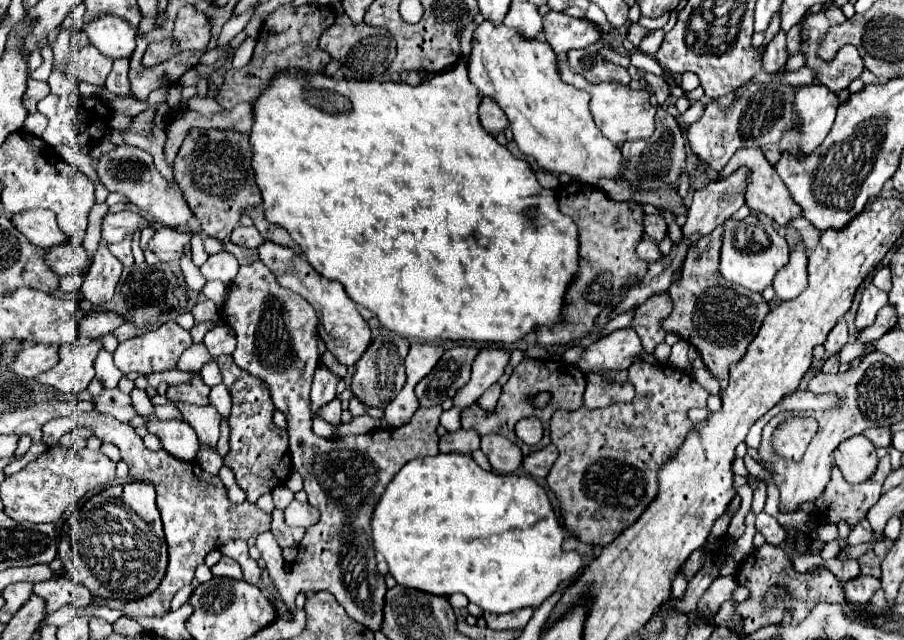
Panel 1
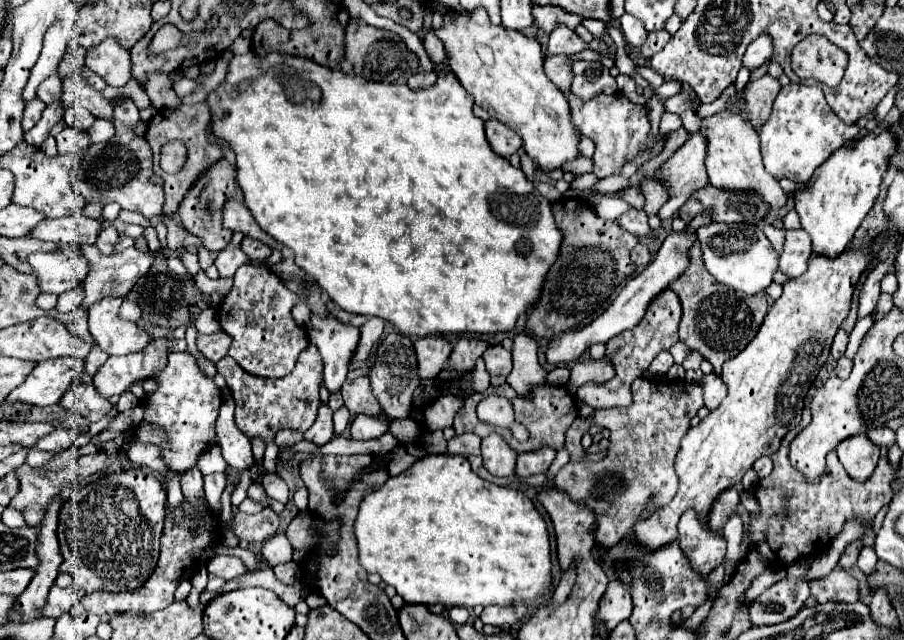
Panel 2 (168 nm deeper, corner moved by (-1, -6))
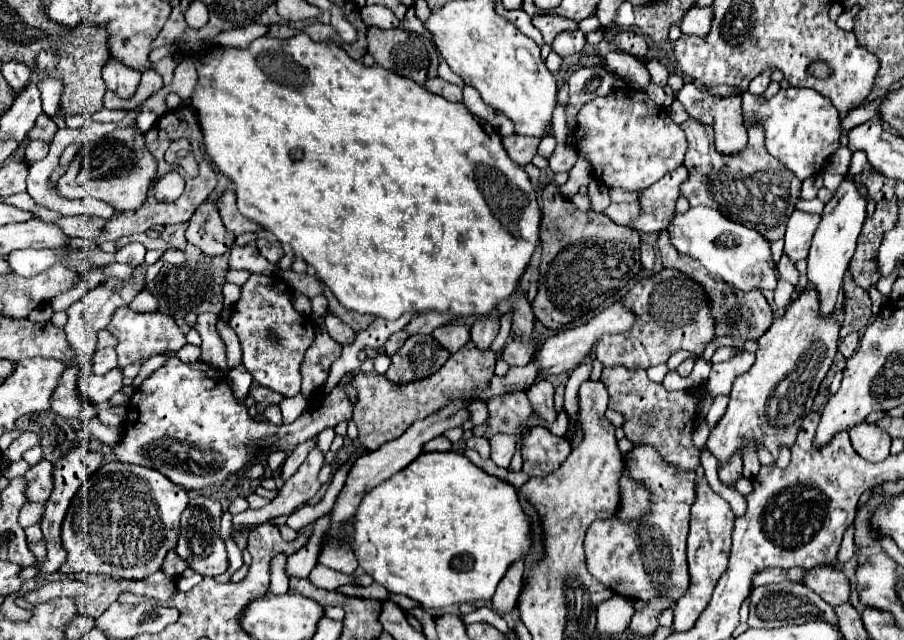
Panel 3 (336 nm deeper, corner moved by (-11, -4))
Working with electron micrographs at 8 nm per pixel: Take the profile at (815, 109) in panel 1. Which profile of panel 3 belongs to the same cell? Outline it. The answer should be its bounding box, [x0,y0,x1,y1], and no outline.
[743,86,841,181]

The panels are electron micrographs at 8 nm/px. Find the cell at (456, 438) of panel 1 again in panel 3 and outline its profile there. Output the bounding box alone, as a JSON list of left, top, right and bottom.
[467,435,489,459]

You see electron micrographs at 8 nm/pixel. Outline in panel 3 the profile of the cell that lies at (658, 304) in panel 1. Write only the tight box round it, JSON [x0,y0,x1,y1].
[595,267,715,367]

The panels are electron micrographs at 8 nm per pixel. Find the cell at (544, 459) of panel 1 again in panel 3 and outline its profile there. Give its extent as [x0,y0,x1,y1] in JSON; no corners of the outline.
[521,427,571,477]

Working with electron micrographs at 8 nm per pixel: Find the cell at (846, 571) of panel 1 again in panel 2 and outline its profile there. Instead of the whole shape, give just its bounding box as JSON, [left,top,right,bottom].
[839,541,861,569]

